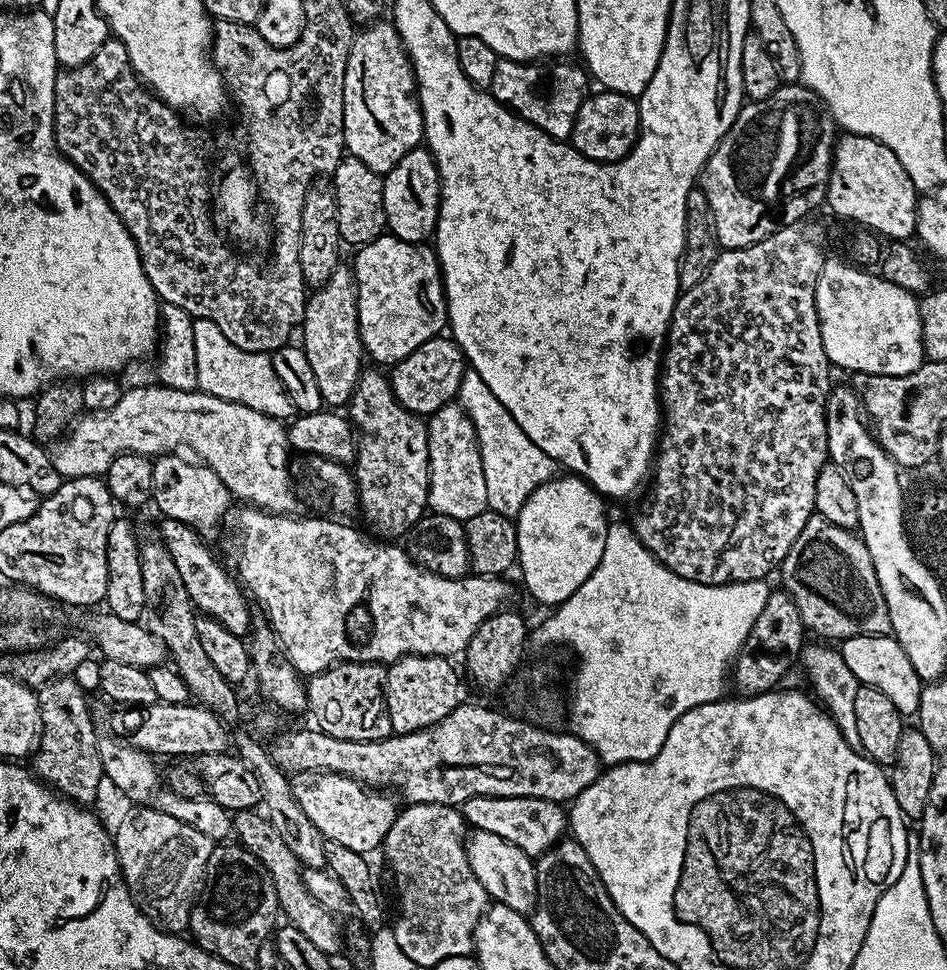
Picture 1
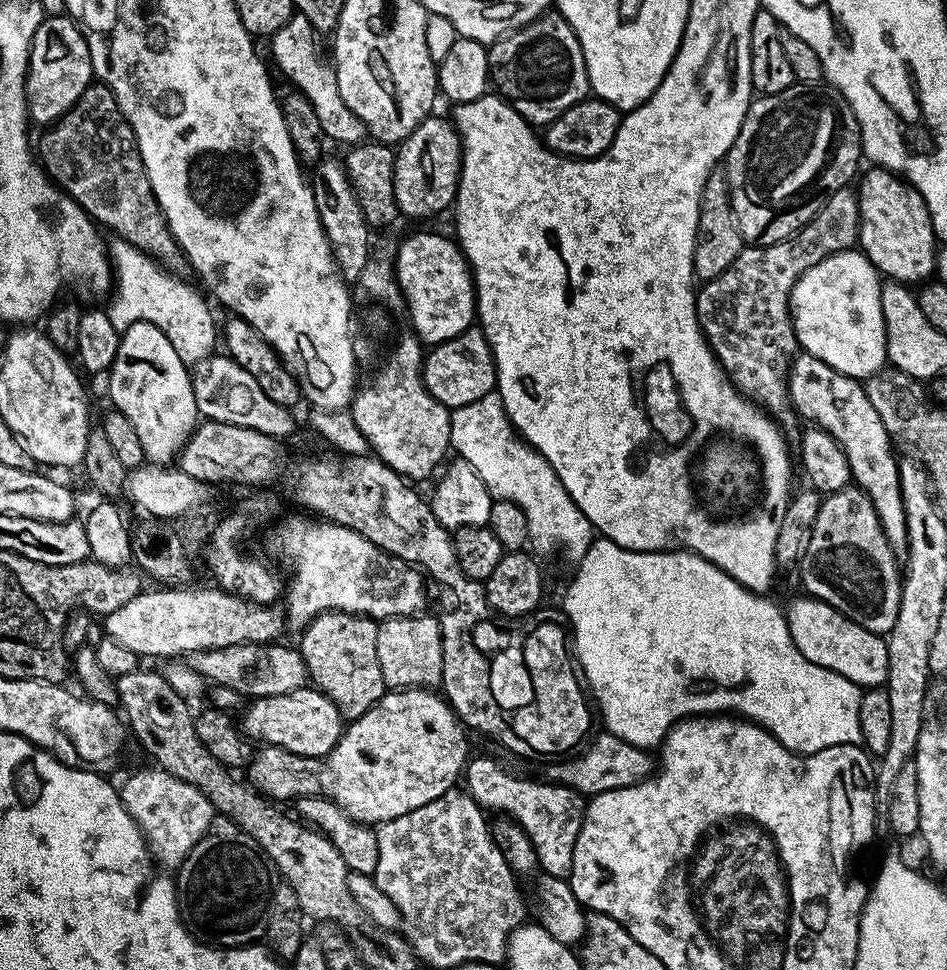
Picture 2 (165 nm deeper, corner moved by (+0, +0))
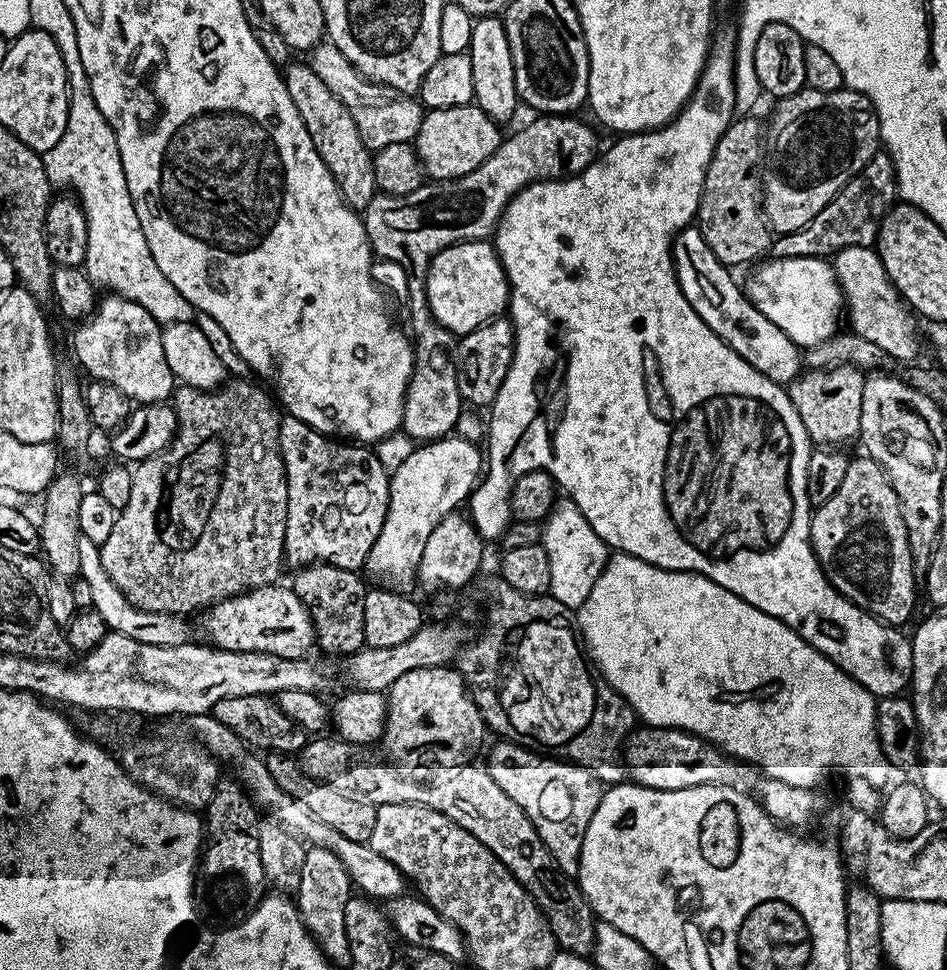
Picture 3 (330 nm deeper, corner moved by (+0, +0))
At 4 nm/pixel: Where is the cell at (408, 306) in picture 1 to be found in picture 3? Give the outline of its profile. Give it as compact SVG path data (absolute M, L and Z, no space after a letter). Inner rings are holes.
M464 240L460 244L443 248L430 262L428 281L424 285L432 317L442 326L446 326L446 330L450 330L457 338L473 332L487 320L497 319L508 307L508 279L503 266L500 265L495 247L488 240Z

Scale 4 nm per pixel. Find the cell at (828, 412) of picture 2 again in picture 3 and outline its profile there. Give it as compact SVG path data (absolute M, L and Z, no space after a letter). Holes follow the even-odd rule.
M689 226L677 234L672 241L672 264L676 268L678 286L682 294L686 294L686 302L690 302L694 314L698 314L698 318L702 318L708 329L718 334L718 338L738 354L738 358L750 362L758 374L766 374L770 382L781 386L787 386L800 375L801 349L786 333L778 330L762 310L752 305L745 289L741 285L739 288L735 278L728 273L731 272L729 265L714 258L714 250L706 246L706 238L702 238L699 227Z

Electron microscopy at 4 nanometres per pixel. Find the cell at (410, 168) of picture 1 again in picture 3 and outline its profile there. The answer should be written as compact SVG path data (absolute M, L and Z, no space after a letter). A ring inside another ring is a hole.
M474 102L425 111L414 141L425 177L433 181L453 180L462 178L462 174L470 174L470 170L478 170L478 166L482 166L482 162L498 150L502 139L500 128L501 125L489 118Z

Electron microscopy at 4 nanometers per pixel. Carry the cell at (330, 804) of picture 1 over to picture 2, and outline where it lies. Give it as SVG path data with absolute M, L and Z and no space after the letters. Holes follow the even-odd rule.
M405 688L388 690L384 696L362 718L351 721L345 727L343 736L326 757L326 768L330 773L330 792L336 805L363 824L379 826L418 806L442 798L442 794L453 791L455 780L461 779L470 759L466 729L460 717L452 711L443 695L426 688Z

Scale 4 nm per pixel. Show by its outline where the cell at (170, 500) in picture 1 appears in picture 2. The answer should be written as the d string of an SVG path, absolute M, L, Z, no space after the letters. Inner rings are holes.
M134 322L129 328L123 329L120 345L118 346L118 358L114 358L112 367L107 373L108 379L108 396L112 399L111 407L117 412L126 414L126 419L134 425L134 430L138 434L138 439L142 441L142 450L144 451L144 458L147 463L159 464L161 466L168 466L179 457L181 450L184 449L185 442L188 437L192 435L198 423L198 413L196 410L196 403L194 402L194 390L192 389L192 378L190 375L189 365L182 362L182 358L178 358L174 346L170 346L170 338L166 338L166 334L162 334L162 330L158 330L158 326L154 326L150 322Z

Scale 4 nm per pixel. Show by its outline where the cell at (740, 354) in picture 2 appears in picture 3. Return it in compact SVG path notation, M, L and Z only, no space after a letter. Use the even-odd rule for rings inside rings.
M878 150L870 162L857 172L850 182L806 226L793 232L777 235L772 241L771 255L775 259L782 258L821 258L831 257L846 246L873 247L876 243L876 232L880 229L879 219L885 216L898 200L898 185L894 162L887 152Z

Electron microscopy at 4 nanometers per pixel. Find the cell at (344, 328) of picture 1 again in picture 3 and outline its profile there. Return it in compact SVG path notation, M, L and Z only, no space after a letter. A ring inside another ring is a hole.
M289 63L282 72L284 85L290 94L290 102L294 102L294 110L298 110L310 134L310 142L314 142L322 162L326 162L326 170L330 170L345 204L350 208L363 210L370 206L370 202L378 194L373 153L362 142L362 134L358 134L358 126L354 126L350 110L342 106L337 95L327 88L326 82L322 82L318 74L314 74L312 67L307 63L296 63Z

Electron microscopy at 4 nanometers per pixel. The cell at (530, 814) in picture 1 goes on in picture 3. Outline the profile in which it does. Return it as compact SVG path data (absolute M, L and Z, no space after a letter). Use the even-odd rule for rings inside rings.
M502 739L495 743L486 761L490 778L494 778L499 788L522 806L526 818L534 822L538 838L542 838L558 867L568 876L579 877L582 838L586 838L586 826L590 826L590 818L594 818L594 810L598 810L602 795L600 779L588 768L541 754L528 746L523 748L523 743Z

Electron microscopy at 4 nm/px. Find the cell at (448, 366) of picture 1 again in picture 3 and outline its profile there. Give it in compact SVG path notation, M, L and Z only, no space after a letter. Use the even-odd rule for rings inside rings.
M508 318L487 320L473 332L459 337L456 345L456 373L458 374L458 390L465 401L468 400L473 409L487 409L498 398L498 390L502 390L502 382L512 365L516 353L516 331Z

